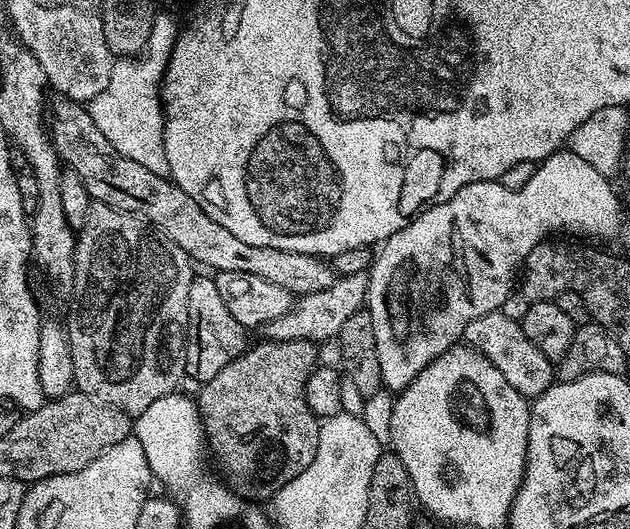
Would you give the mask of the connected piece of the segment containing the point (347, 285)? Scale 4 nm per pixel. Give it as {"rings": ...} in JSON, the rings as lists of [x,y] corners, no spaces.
{"rings":[[[337,277],[336,282],[326,292],[314,292],[313,294],[299,295],[293,301],[292,307],[278,320],[270,320],[262,327],[263,333],[273,342],[282,340],[306,340],[323,344],[331,340],[339,339],[342,332],[342,324],[350,320],[358,311],[366,306],[366,286],[359,277],[345,278]]]}

